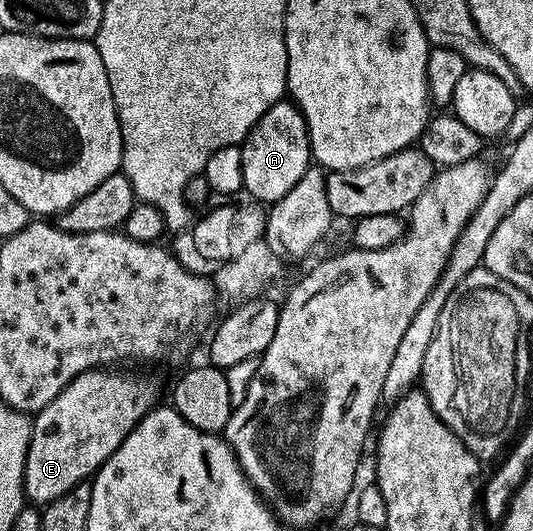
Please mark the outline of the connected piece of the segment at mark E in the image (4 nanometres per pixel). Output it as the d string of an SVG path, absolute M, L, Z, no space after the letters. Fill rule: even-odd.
M102 367L80 373L32 418L33 434L25 464L26 502L44 507L59 499L59 495L67 495L71 487L88 482L102 463L116 451L119 443L123 443L123 439L127 439L133 428L158 404L157 385L151 378L132 377L129 373L117 372L121 371L113 367Z

